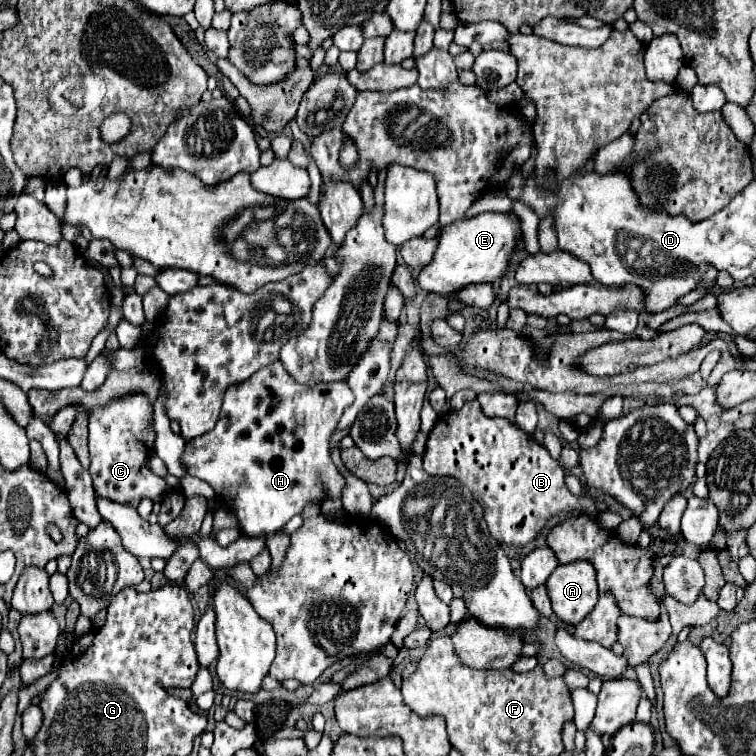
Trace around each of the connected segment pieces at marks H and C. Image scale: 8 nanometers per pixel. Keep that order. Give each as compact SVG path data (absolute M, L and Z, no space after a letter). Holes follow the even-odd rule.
M281 361L271 363L269 367L261 367L245 383L237 383L227 389L219 423L213 431L187 441L181 461L185 463L189 475L199 477L213 487L223 507L237 515L241 529L249 537L273 533L281 529L293 515L301 513L307 503L341 497L345 481L331 461L329 439L349 403L353 403L353 391L347 383L335 381L319 383L317 387L305 387L285 371ZM271 393L279 403L273 409L261 407L261 399Z
M143 395L115 399L105 407L91 409L89 473L93 477L93 487L99 497L115 503L131 503L141 501L143 497L161 501L163 493L167 493L167 483L163 481L163 477L157 477L147 469L149 459L155 455L155 431L147 425L149 417L151 407Z

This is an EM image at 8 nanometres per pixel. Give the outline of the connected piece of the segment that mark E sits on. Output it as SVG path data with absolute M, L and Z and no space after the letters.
M481 213L473 219L461 219L449 227L443 227L431 263L425 265L417 277L419 287L435 295L449 297L473 283L493 283L509 269L507 257L515 251L517 231L519 217L515 213Z

